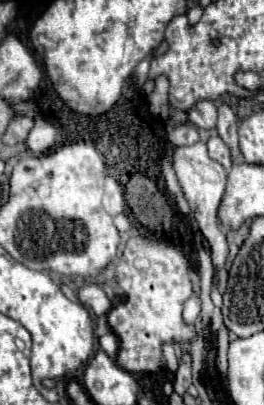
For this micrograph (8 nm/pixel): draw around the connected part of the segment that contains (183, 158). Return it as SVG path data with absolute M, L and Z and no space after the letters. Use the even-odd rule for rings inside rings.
M198 142L194 146L182 146L174 150L174 172L178 176L178 182L182 186L182 192L190 204L190 210L194 210L194 218L200 226L200 232L204 234L208 246L210 246L210 258L212 266L216 272L220 272L226 264L228 258L228 240L226 240L226 230L222 228L218 220L218 208L224 198L224 188L226 188L226 170L222 164L212 160L206 152L206 144Z

